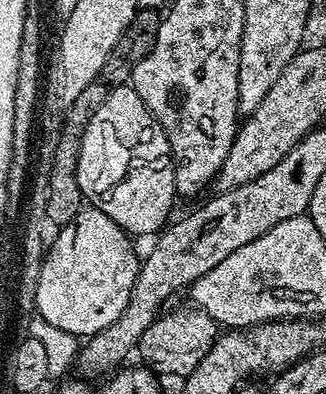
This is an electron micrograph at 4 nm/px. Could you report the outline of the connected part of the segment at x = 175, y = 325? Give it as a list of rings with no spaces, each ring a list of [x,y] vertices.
[[[193,306],[170,311],[163,311],[158,319],[152,322],[152,326],[144,330],[140,342],[136,345],[136,352],[137,355],[142,355],[141,363],[159,377],[185,378],[192,370],[196,370],[196,366],[200,366],[204,354],[208,354],[208,350],[218,339],[220,325],[207,312]]]

